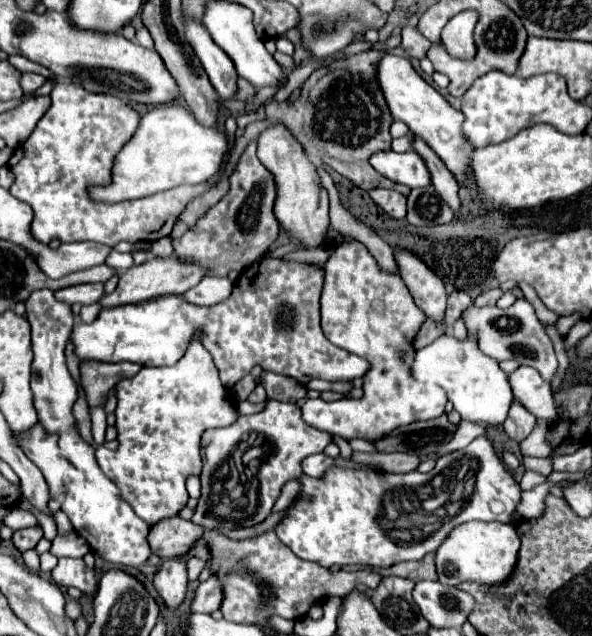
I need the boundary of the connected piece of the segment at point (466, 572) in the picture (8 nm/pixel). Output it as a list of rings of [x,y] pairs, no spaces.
[[[468,521],[458,525],[448,533],[442,545],[436,551],[436,571],[438,581],[446,585],[460,585],[462,581],[476,581],[484,585],[496,585],[506,581],[512,573],[520,549],[520,537],[510,523],[486,523],[486,521]]]

